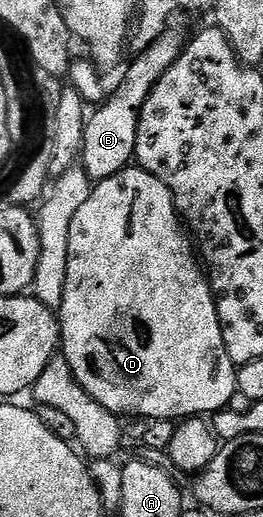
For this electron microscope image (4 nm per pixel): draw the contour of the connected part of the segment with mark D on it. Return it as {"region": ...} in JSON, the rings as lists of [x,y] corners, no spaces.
{"region":[[[127,167],[122,173],[112,175],[108,179],[97,182],[91,188],[84,207],[76,211],[76,219],[72,219],[72,227],[68,227],[68,275],[64,283],[64,299],[61,309],[57,310],[60,326],[60,353],[65,357],[68,367],[76,375],[76,379],[108,411],[119,415],[127,413],[130,417],[146,417],[157,419],[185,419],[199,415],[213,415],[229,406],[232,395],[238,392],[238,374],[234,361],[224,347],[224,335],[218,318],[218,308],[214,302],[214,292],[191,242],[186,242],[183,222],[174,206],[174,196],[148,171],[137,167]]]}

